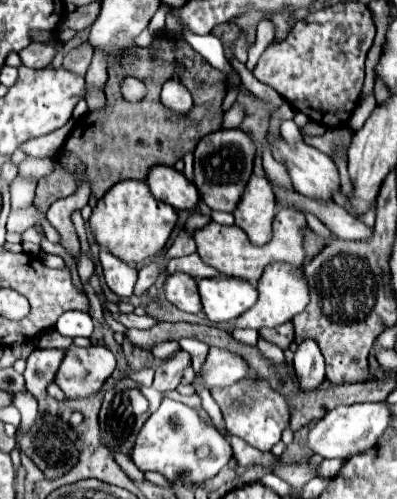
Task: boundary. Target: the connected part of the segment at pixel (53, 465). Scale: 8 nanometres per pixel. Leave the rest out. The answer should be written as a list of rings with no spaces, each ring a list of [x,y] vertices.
[[[42,411],[38,413],[28,433],[18,433],[18,445],[20,445],[20,451],[26,453],[48,479],[58,479],[78,463],[82,441],[78,437],[78,431],[70,423],[66,423],[58,413]]]

